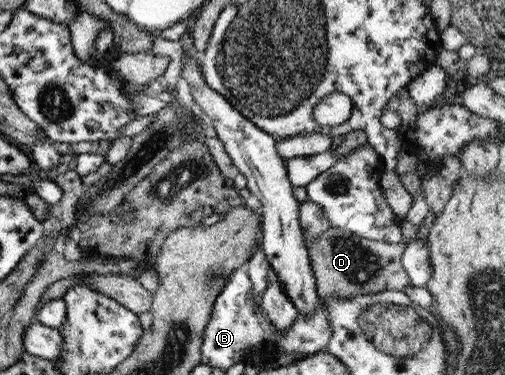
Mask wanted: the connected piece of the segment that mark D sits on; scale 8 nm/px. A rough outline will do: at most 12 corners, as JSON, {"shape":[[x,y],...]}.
{"shape":[[303,233],[320,301],[409,284],[398,243]]}

